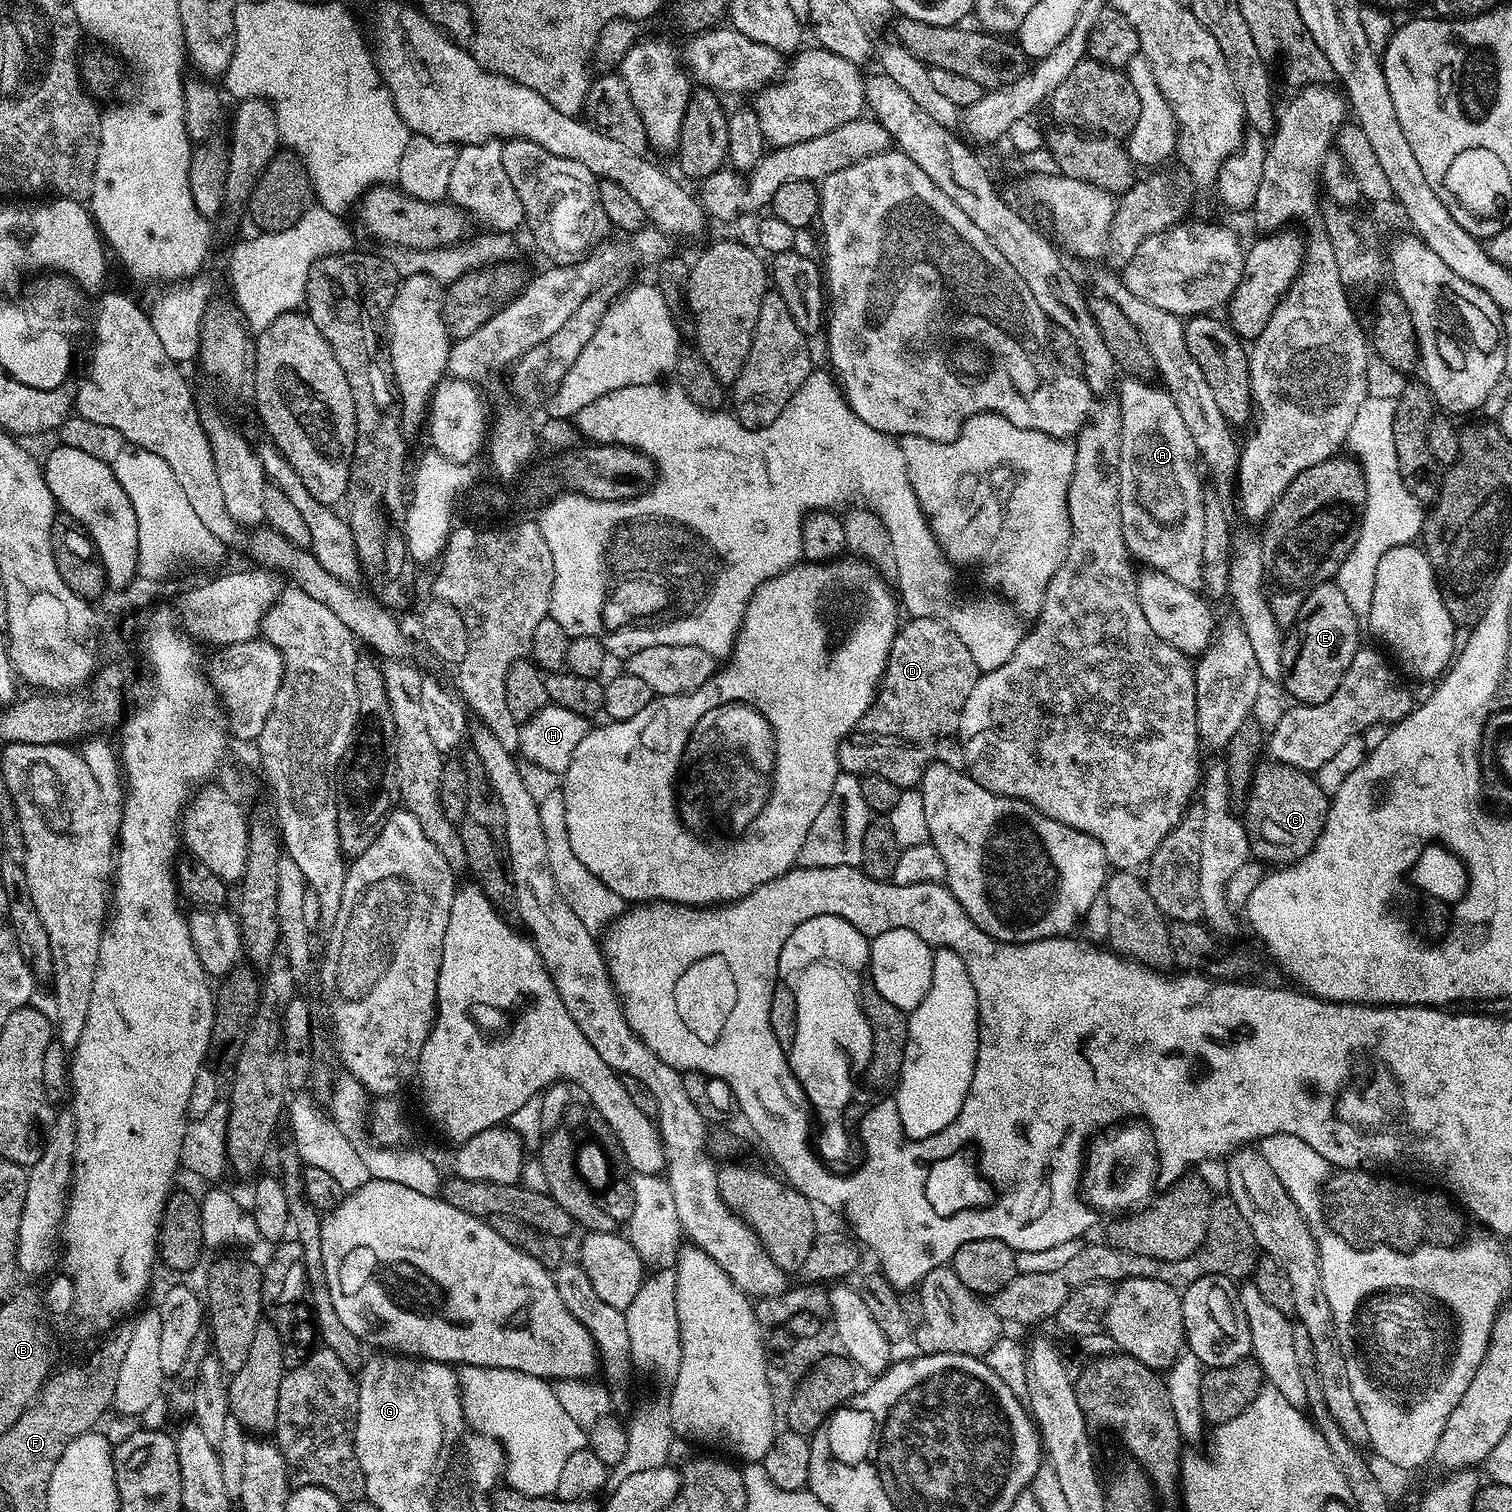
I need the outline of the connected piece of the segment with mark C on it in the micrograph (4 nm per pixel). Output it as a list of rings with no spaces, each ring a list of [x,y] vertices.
[[[1268,758],[1257,763],[1252,774],[1252,787],[1246,793],[1248,805],[1242,811],[1244,828],[1248,832],[1250,848],[1261,861],[1273,860],[1273,865],[1284,866],[1304,857],[1312,848],[1316,847],[1316,840],[1324,831],[1324,823],[1328,817],[1329,793],[1324,792],[1316,781],[1315,775],[1303,772],[1292,766],[1277,764]]]

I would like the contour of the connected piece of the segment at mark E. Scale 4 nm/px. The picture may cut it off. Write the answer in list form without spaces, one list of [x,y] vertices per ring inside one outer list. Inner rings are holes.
[[[1334,582],[1316,584],[1314,590],[1302,602],[1290,631],[1284,641],[1282,654],[1282,685],[1298,704],[1317,704],[1326,702],[1334,690],[1338,690],[1338,682],[1342,682],[1342,674],[1354,662],[1354,654],[1360,651],[1361,617],[1350,610],[1342,590]]]

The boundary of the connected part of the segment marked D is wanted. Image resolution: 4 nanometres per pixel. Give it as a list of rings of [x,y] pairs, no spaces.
[[[934,618],[905,619],[890,646],[888,665],[876,699],[866,710],[855,728],[848,733],[840,744],[838,758],[841,769],[854,776],[881,776],[894,782],[901,790],[912,790],[919,785],[924,772],[937,759],[940,747],[947,736],[955,737],[960,726],[960,711],[974,690],[974,682],[981,674],[980,667],[974,662],[970,650],[948,629],[948,625]]]

